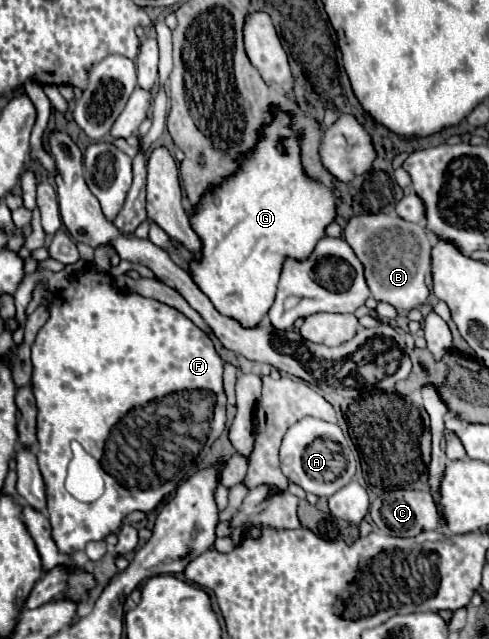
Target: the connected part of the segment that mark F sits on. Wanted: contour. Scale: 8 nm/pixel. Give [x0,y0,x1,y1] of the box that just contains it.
[31,266,225,554]

